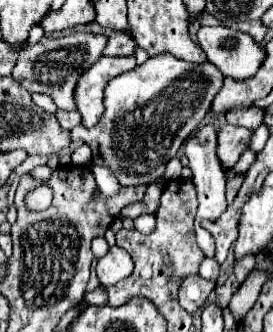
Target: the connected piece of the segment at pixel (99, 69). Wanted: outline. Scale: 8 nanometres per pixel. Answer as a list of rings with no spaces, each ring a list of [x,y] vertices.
[[[102,56],[88,72],[80,76],[74,88],[74,102],[76,110],[82,116],[82,126],[92,128],[98,124],[102,110],[104,110],[104,86],[118,74],[124,74],[126,70],[136,68],[134,56],[124,58],[110,58]]]

